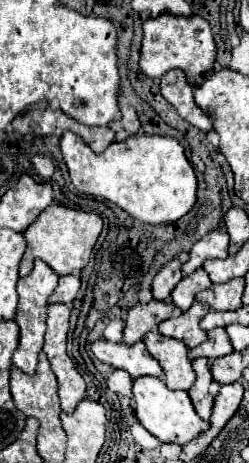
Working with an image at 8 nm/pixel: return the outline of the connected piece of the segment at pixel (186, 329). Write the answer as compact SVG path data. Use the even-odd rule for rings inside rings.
M196 301L188 311L184 311L180 317L172 317L172 319L166 319L164 323L158 325L158 331L164 335L164 337L172 337L172 339L180 339L184 341L190 349L200 345L202 341L206 341L206 331L200 329L200 319L208 313L210 309Z

